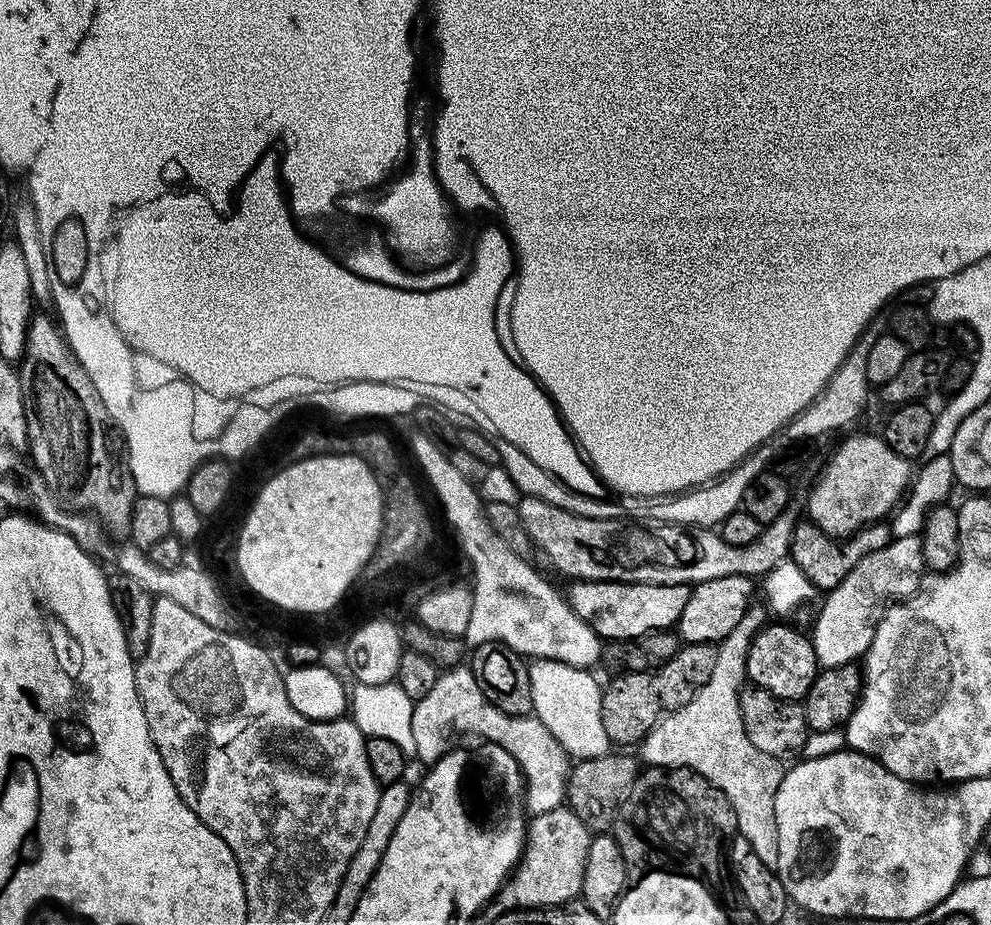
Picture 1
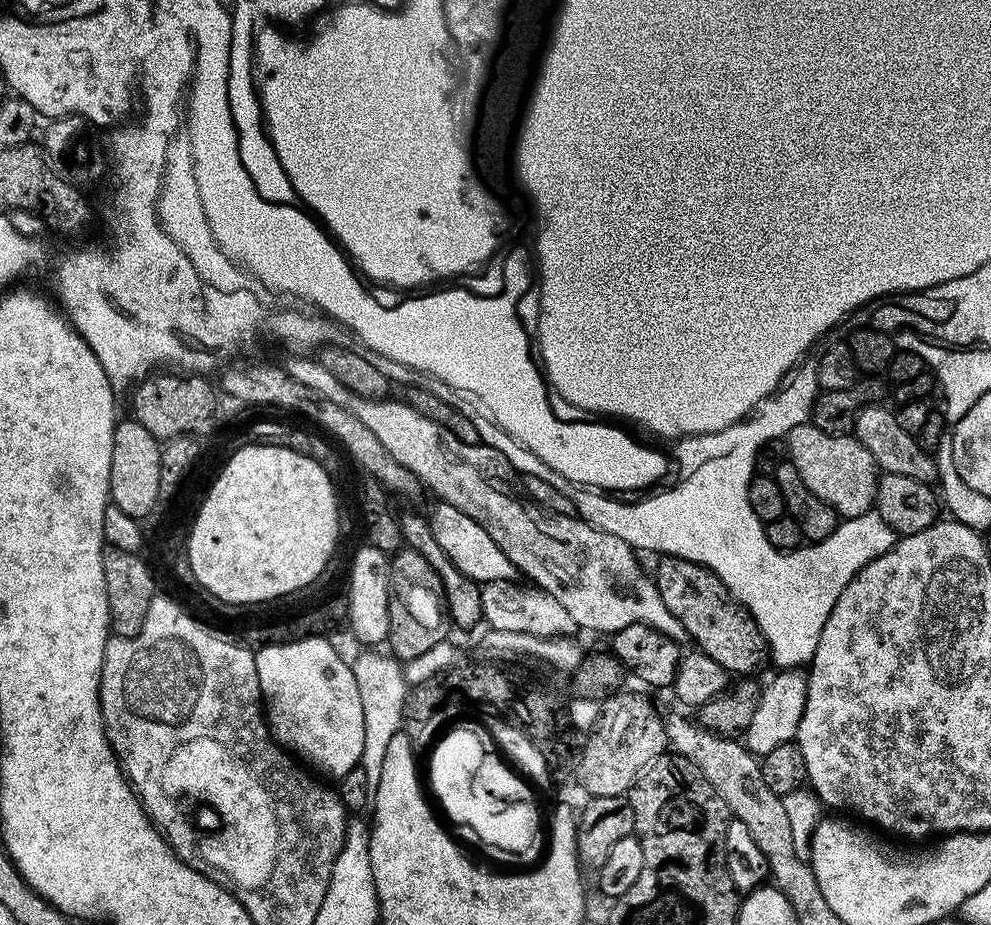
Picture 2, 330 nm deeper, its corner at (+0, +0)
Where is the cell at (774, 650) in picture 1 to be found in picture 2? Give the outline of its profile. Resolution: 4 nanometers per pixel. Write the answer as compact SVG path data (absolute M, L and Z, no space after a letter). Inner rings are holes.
M661 555L656 564L656 576L654 572L654 583L666 610L682 622L685 637L693 640L695 647L699 651L705 652L718 666L722 666L729 674L735 674L737 677L744 678L749 674L756 674L760 667L770 660L768 643L762 634L762 630L756 625L756 619L749 614L748 609L743 604L730 598L728 587L715 576L703 564L695 564L692 560L683 560L681 556Z

